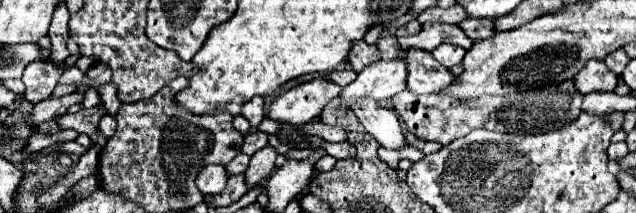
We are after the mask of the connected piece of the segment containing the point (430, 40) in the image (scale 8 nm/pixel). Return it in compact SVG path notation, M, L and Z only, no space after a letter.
M423 23L423 29L417 35L401 37L399 47L417 47L425 51L433 51L441 43L453 43L463 49L469 49L473 45L473 39L469 39L459 25L445 25L445 23Z

